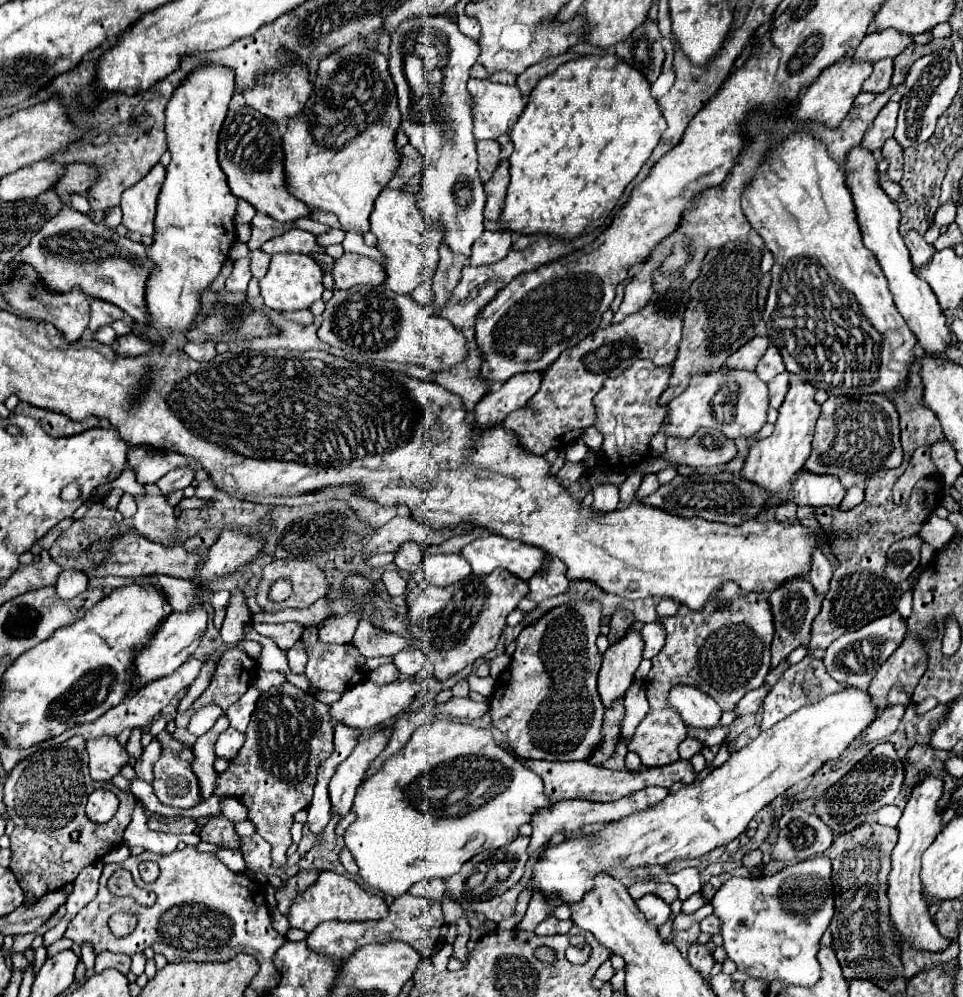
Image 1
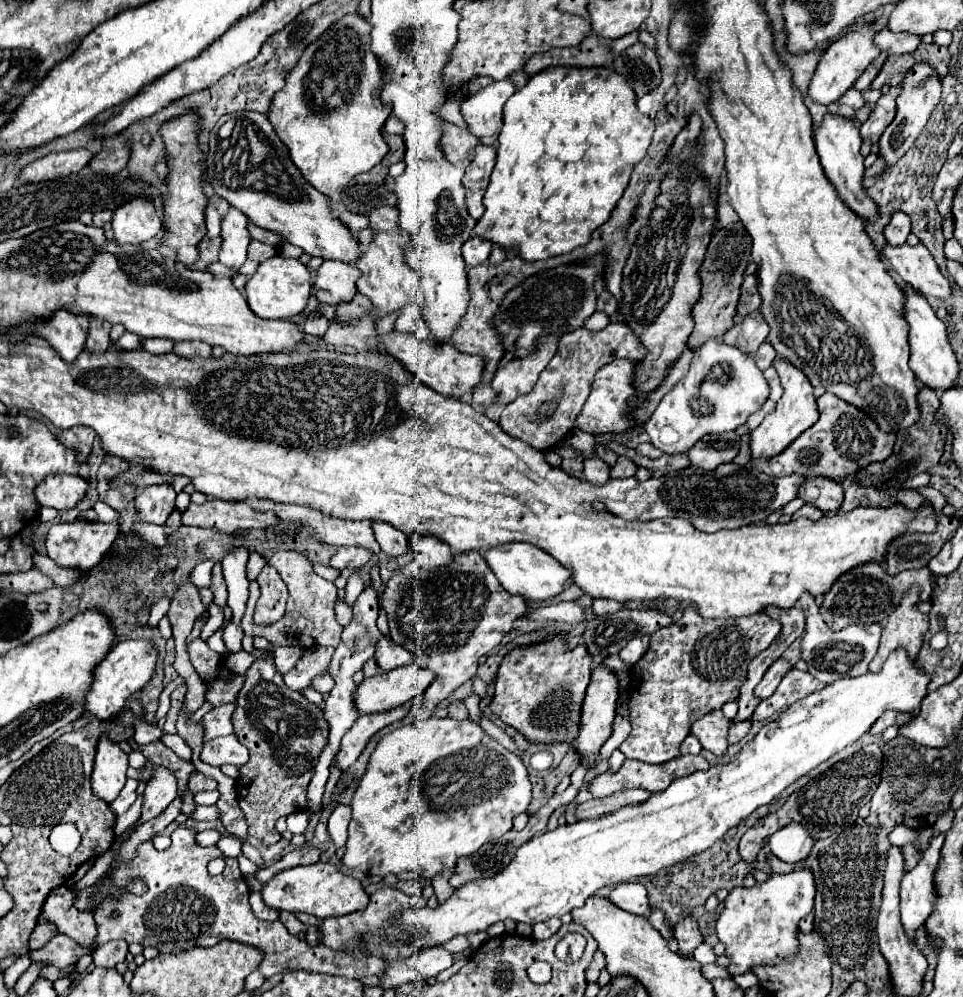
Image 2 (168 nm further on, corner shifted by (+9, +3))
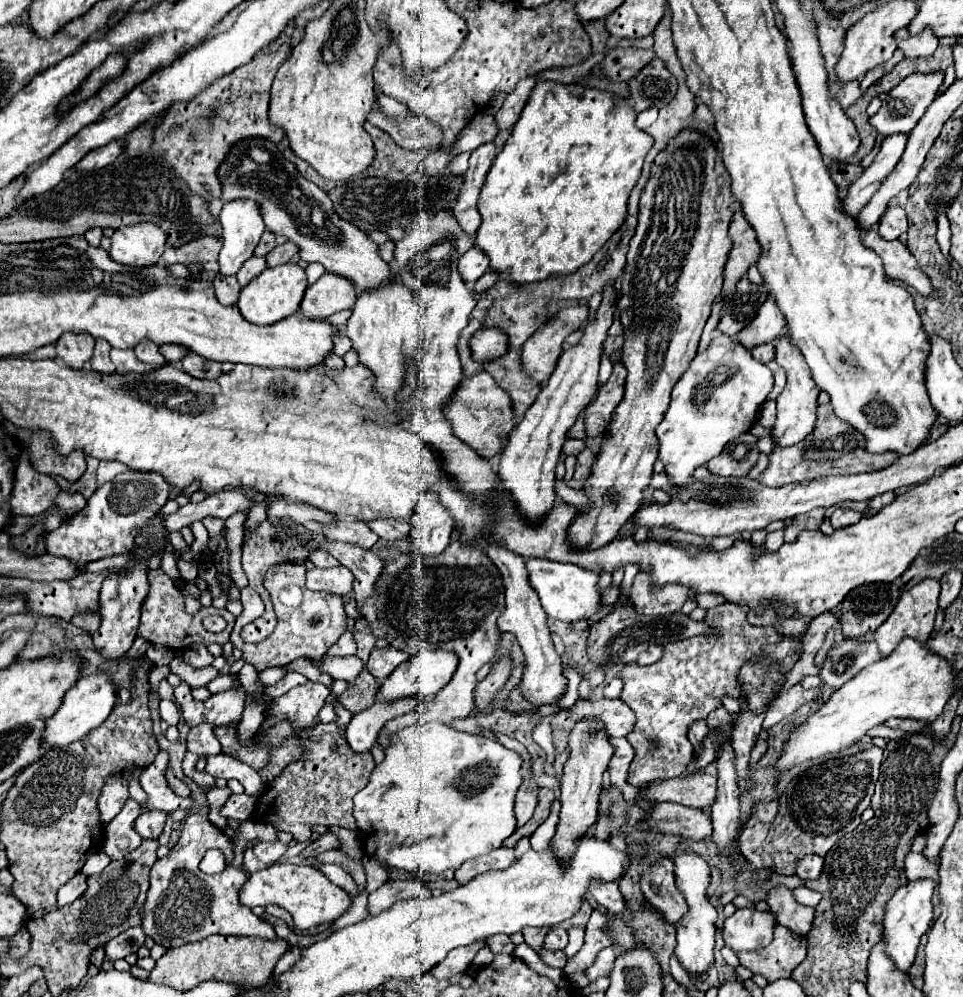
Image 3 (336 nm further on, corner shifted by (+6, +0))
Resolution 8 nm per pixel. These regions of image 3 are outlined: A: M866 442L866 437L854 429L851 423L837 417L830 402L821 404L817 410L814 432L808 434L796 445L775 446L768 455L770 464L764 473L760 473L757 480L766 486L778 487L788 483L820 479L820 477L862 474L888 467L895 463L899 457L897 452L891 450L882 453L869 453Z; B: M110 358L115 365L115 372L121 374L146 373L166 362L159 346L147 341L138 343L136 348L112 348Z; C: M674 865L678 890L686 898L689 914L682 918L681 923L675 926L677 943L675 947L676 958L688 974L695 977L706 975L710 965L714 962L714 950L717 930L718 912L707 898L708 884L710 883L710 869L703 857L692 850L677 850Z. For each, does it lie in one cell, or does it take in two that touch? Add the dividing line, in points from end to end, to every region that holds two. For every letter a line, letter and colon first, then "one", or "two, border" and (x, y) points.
A: one
B: two, border (133, 348), (133, 352), (138, 359), (155, 366)
C: one

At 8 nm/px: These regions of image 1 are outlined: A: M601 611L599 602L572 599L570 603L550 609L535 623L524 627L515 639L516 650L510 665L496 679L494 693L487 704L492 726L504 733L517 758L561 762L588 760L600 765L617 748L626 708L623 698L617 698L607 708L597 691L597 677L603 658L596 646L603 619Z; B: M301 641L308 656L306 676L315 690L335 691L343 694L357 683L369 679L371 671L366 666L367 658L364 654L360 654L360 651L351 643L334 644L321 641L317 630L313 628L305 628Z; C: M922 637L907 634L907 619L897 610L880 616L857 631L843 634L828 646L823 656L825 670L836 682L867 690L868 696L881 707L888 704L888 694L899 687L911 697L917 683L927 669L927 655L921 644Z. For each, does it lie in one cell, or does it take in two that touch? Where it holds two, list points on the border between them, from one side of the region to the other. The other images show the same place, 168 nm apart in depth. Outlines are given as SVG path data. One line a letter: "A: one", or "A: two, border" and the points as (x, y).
A: two, border (607, 708), (603, 715), (603, 723), (600, 726), (600, 742), (588, 759)
B: one
C: two, border (906, 633), (903, 641), (895, 651), (876, 670), (867, 686), (867, 690)

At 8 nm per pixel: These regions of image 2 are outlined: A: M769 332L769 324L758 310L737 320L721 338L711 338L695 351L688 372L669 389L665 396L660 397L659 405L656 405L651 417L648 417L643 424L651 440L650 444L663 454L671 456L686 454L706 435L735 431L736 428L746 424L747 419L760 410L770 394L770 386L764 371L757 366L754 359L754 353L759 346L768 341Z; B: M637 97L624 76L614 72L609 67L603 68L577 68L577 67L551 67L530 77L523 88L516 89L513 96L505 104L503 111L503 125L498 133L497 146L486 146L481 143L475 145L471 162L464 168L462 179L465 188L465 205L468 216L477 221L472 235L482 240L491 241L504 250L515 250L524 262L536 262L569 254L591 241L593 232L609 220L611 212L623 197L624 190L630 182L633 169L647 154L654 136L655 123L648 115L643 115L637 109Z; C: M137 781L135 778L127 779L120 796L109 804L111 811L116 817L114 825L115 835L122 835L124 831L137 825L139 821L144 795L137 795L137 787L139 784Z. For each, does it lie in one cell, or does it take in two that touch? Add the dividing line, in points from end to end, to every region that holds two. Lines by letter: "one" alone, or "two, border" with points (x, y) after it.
A: two, border (720, 338), (728, 345), (738, 347), (744, 352), (753, 355)
B: two, border (495, 146), (495, 159), (492, 171), (481, 199), (483, 212), (478, 221)
C: two, border (138, 795), (131, 805), (116, 817)

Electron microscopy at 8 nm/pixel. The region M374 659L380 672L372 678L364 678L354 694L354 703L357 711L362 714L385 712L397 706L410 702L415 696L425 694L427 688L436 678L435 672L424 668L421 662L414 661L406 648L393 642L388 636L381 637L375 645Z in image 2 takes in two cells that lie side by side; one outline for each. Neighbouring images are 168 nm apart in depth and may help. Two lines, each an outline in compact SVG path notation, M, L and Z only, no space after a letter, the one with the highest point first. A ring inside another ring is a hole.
M388 636L381 637L378 644L375 645L374 659L380 671L385 672L414 661L413 655L406 648L395 644L393 639Z
M418 661L410 662L394 670L388 670L388 672L380 671L372 678L365 677L357 687L354 694L355 707L360 715L392 710L397 706L412 701L415 696L425 694L425 691L435 678L435 672L424 668L421 662Z

